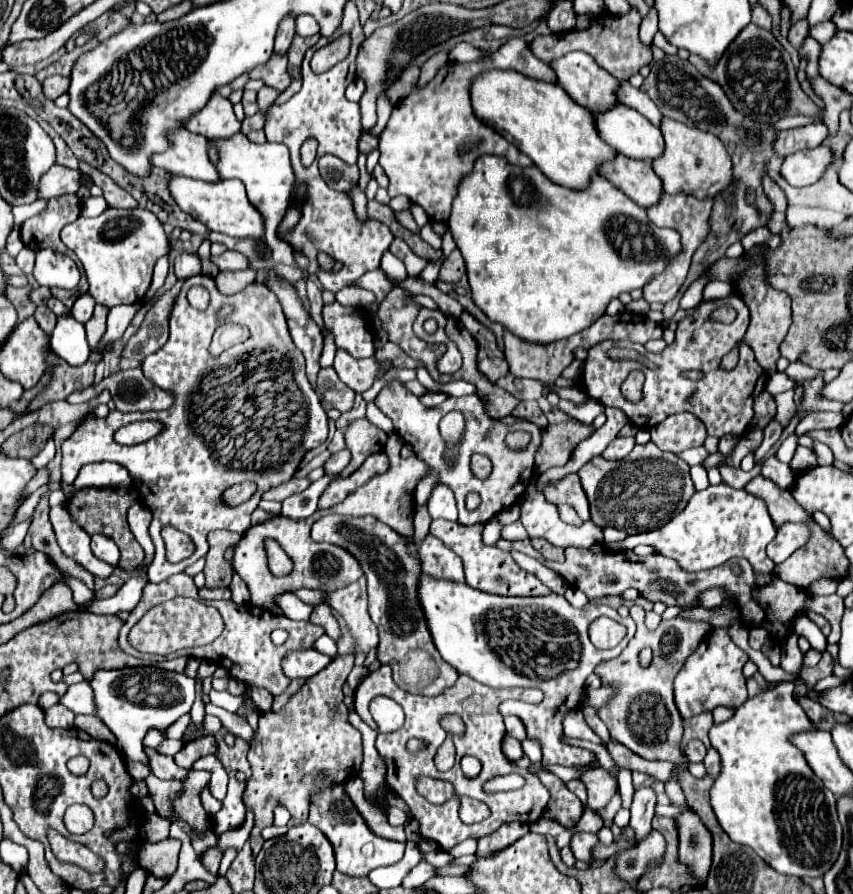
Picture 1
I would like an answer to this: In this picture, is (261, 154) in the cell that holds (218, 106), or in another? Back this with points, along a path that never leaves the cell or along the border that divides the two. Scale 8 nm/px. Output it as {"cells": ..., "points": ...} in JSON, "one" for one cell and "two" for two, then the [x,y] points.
{"cells":"two","points":[[208,140],[214,138],[229,138],[232,137],[235,133],[240,132]]}

